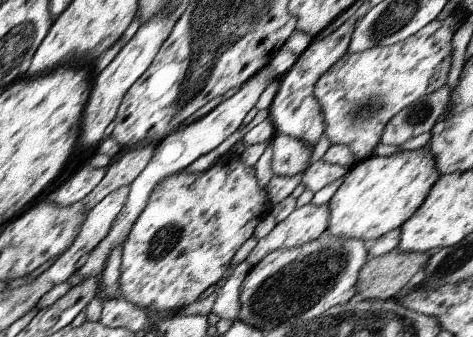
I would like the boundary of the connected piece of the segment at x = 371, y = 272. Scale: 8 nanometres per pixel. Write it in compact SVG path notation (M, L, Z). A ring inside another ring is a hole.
M395 247L391 252L370 258L361 268L358 276L358 294L364 299L393 299L406 284L429 262L433 252L405 252Z

